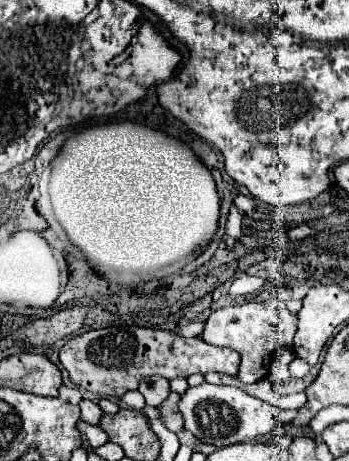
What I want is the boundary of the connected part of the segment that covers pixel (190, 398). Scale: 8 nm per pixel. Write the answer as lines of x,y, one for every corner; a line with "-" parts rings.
201,383
189,387
179,401
179,413
189,429
199,441
251,441
259,435
267,435
279,421
295,419
297,411
283,411
269,403
263,403
237,387
221,387

